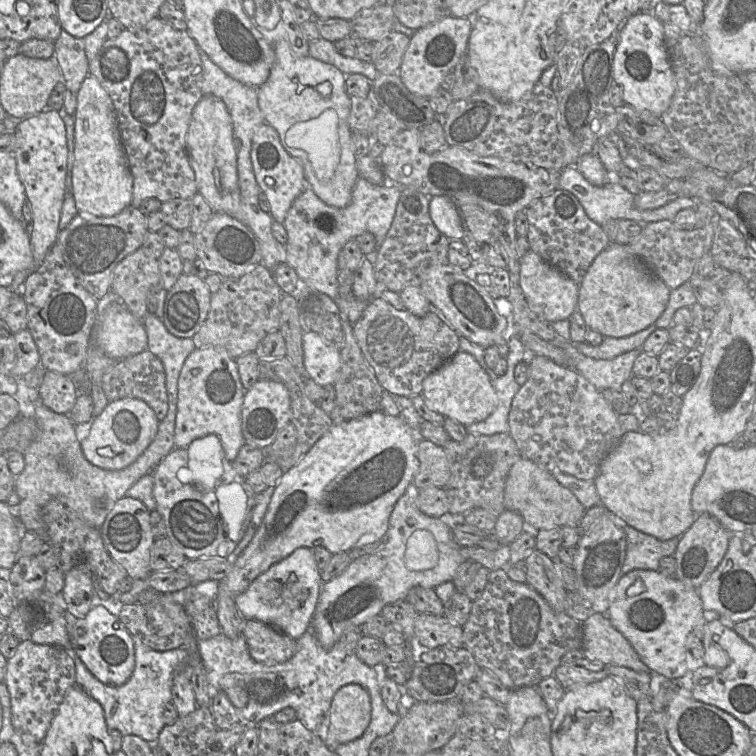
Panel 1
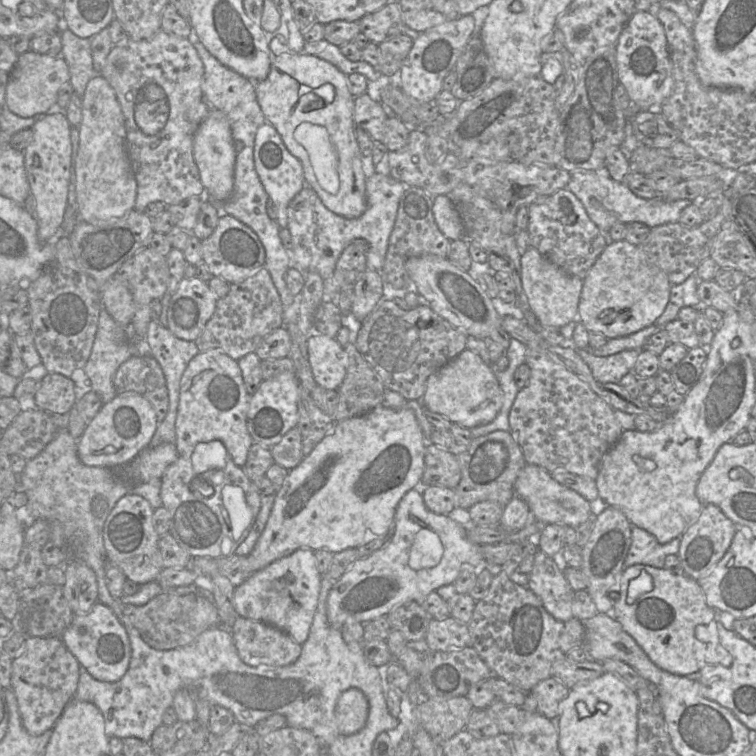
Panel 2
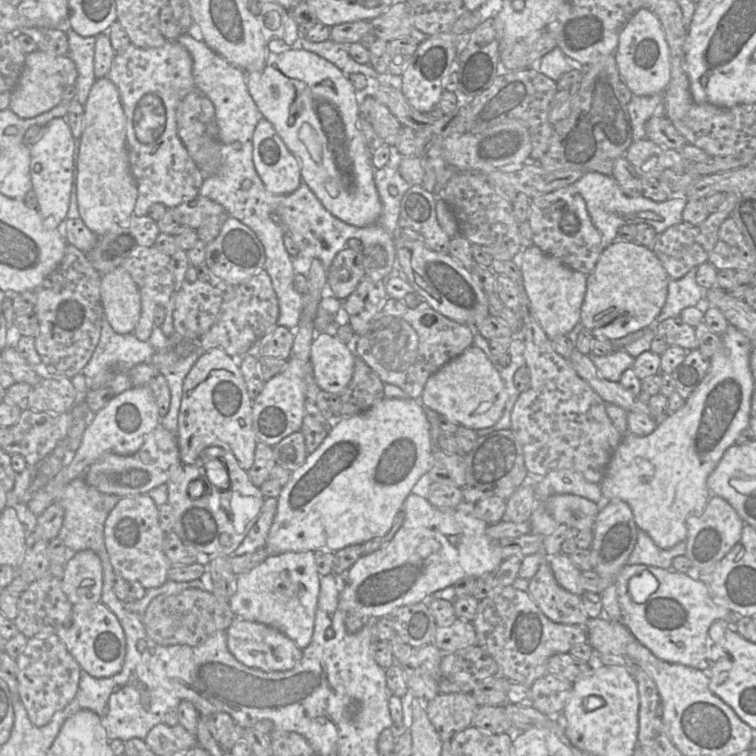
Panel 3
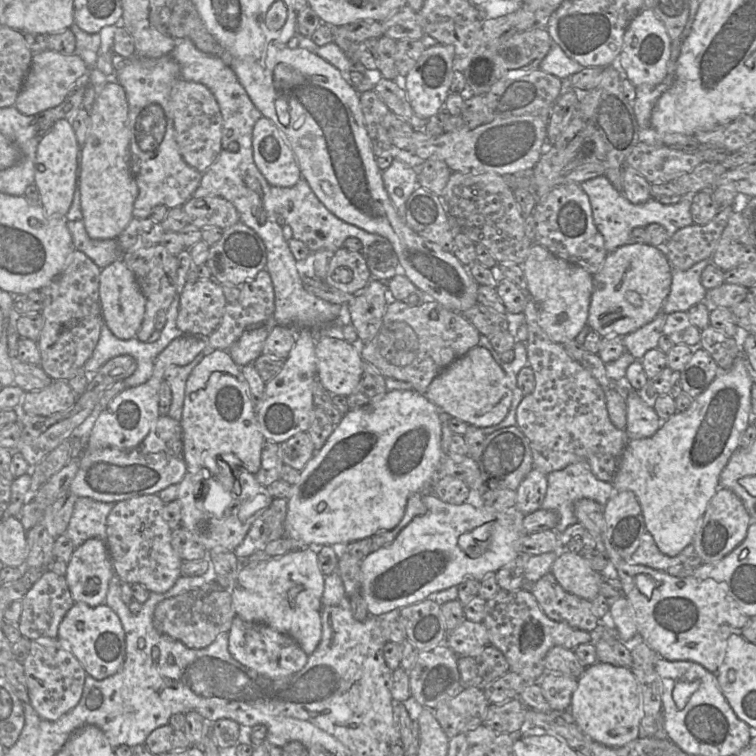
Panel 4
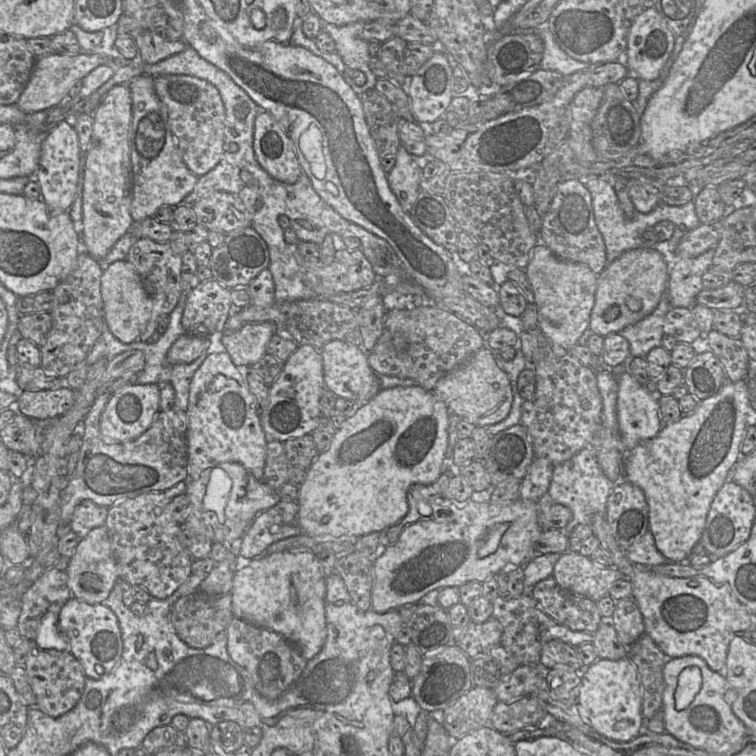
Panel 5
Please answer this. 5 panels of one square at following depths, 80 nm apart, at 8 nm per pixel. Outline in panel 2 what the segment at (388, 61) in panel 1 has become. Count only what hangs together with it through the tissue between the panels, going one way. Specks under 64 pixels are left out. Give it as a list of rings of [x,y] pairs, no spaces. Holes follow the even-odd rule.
[[[398,35],[380,43],[379,72],[386,76],[398,73],[412,48],[412,44],[413,40],[406,35]]]

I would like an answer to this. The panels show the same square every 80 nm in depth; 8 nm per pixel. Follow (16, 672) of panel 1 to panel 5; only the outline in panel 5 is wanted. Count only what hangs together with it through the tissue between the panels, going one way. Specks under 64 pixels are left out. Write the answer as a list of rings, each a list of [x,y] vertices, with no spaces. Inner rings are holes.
[[[32,640],[25,670],[36,696],[36,707],[48,716],[60,717],[74,708],[80,700],[86,675],[79,661],[68,649],[41,648]]]

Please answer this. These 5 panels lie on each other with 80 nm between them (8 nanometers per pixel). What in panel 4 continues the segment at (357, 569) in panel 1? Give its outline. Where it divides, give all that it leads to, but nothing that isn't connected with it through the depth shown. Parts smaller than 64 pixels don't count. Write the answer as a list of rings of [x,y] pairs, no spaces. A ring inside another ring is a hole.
[[[423,493],[422,502],[427,508],[424,515],[415,517],[391,544],[371,552],[361,560],[361,594],[369,616],[378,616],[427,600],[431,594],[458,586],[467,579],[480,582],[487,575],[493,575],[499,569],[512,564],[519,556],[515,542],[524,535],[522,520],[525,515],[515,510],[496,511],[467,503],[450,504],[433,493]]]

